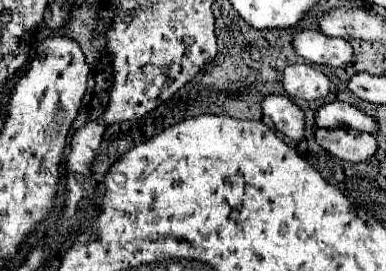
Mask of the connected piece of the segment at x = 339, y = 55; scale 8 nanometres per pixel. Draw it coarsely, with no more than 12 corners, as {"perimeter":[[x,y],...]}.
{"perimeter":[[302,30],[294,50],[312,64],[346,68],[352,46],[342,38]]}

